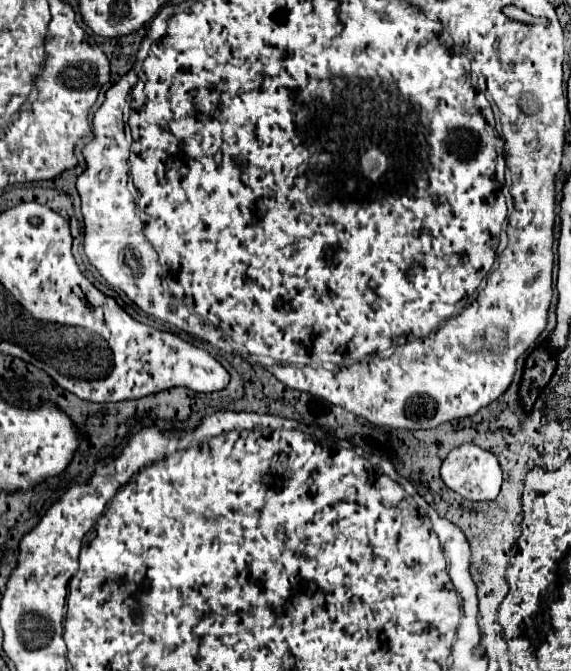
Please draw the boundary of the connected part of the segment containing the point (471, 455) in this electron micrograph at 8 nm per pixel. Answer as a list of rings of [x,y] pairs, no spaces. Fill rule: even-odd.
[[[463,445],[463,447],[453,449],[441,465],[441,479],[445,481],[445,485],[469,501],[495,499],[501,489],[501,475],[503,471],[499,467],[497,457],[477,445]]]

